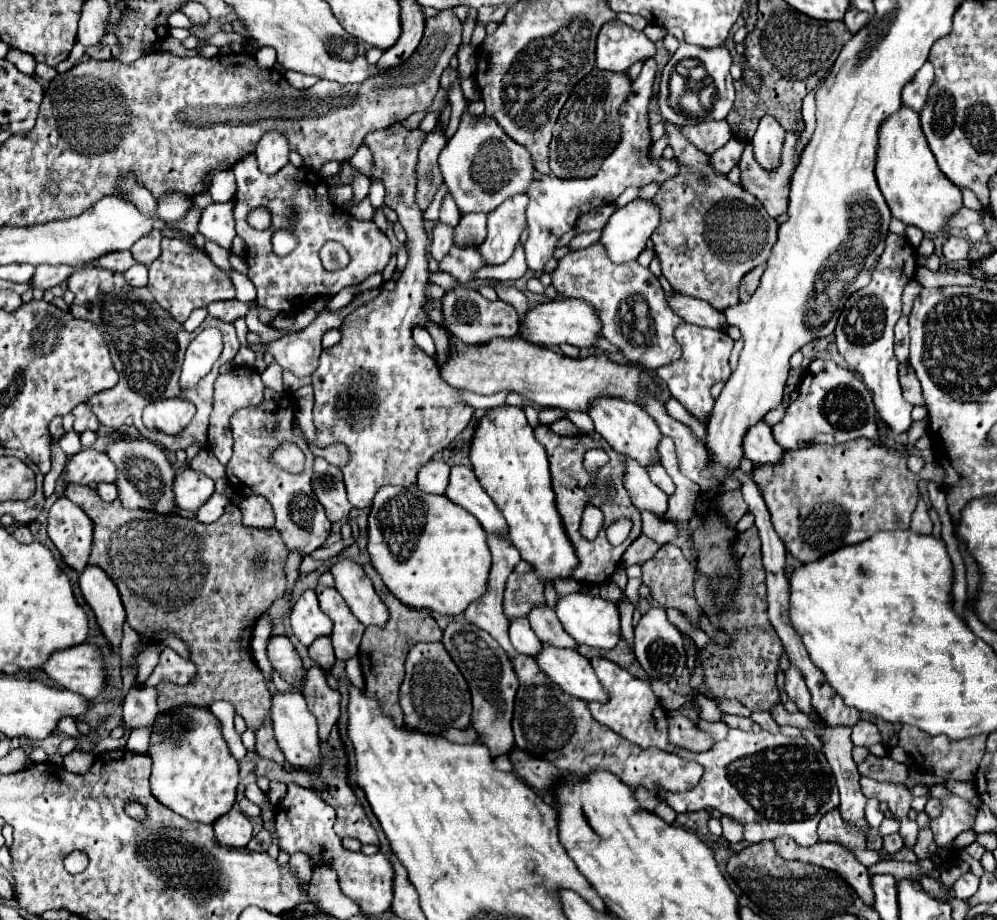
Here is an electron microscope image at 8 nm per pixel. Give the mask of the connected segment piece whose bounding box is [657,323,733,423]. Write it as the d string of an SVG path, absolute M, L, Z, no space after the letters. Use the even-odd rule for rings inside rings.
M681 323L675 331L675 337L679 345L683 347L683 353L677 361L657 369L659 379L669 387L671 395L697 419L703 419L705 423L711 417L713 411L713 397L711 397L711 387L719 381L729 379L729 353L733 349L733 339L725 331L715 331L715 329L705 329L699 325L691 323Z

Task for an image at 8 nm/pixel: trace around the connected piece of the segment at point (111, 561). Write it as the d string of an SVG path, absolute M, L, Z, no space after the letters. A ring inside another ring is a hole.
M69 483L65 487L65 497L77 503L95 523L95 537L93 537L93 551L89 557L89 565L101 567L109 579L117 585L125 611L127 623L145 637L165 637L173 633L179 637L187 649L189 659L197 665L195 679L183 687L177 683L159 683L155 689L159 693L157 705L159 711L169 711L177 705L201 705L207 707L217 699L229 701L235 707L235 713L241 715L249 729L257 731L267 719L271 719L271 693L263 679L263 673L251 659L249 643L255 629L257 619L261 613L279 597L283 597L287 587L287 545L275 527L271 529L257 529L257 527L243 527L239 509L235 505L227 505L223 515L215 523L201 523L201 555L195 551L187 551L193 543L189 535L193 527L189 527L189 519L179 515L159 515L157 511L131 511L119 503L119 499L105 503L95 489L89 485ZM255 555L267 555L267 567L263 571L255 571Z

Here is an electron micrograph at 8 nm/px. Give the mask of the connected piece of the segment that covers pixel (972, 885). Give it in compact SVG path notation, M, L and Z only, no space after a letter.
M967 873L963 877L959 877L953 885L953 891L955 891L955 897L957 899L963 899L967 901L975 891L979 889L979 877L975 877L973 873Z

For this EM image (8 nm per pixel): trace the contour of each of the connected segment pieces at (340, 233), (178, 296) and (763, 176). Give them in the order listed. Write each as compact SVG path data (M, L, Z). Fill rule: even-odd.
M245 155L235 167L233 167L235 179L237 179L237 207L235 207L235 229L237 235L245 241L247 253L245 261L249 265L247 277L257 289L257 305L271 309L271 311L283 311L291 313L295 307L303 305L307 299L315 295L329 295L333 297L347 285L355 285L365 281L369 275L383 271L391 259L391 243L387 235L383 235L373 221L357 221L351 213L335 207L327 197L327 185L321 175L307 167L293 167L287 163L281 167L275 175L263 175L259 171L255 155ZM255 209L267 209L271 213L271 225L265 231L257 231L249 225L247 217ZM289 227L295 229L299 235L299 245L285 257L277 257L271 249L271 235L281 229ZM327 241L341 243L351 261L347 269L339 271L327 271L319 259L319 249Z
M163 239L163 253L157 261L149 265L149 283L147 289L155 301L173 315L175 321L185 323L193 309L207 307L213 301L231 299L231 281L229 275L219 269L207 253L195 249L185 239Z
M787 131L785 133L785 143L783 143L783 153L781 153L781 165L775 171L763 171L759 167L755 155L751 153L751 145L747 143L739 169L741 169L741 187L749 193L753 193L767 213L771 217L779 217L787 213L787 195L789 195L789 181L791 175L795 173L795 147L799 143L801 131Z

